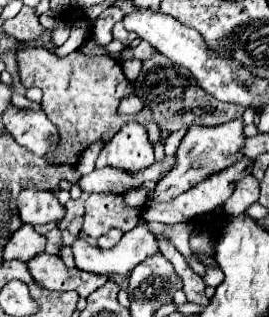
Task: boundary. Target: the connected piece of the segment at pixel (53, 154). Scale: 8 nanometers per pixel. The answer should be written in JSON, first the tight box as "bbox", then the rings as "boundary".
{"bbox":[17,48,155,166],"boundary":[[[21,48],[17,50],[17,64],[19,64],[21,84],[25,88],[37,86],[43,92],[41,108],[59,132],[59,142],[51,146],[45,158],[47,164],[77,166],[81,160],[81,154],[91,144],[95,142],[107,144],[121,130],[123,124],[139,122],[143,128],[147,128],[149,122],[155,122],[147,106],[133,116],[117,114],[121,98],[133,94],[133,86],[127,82],[119,62],[107,54],[85,56],[83,52],[77,50],[65,58],[57,58],[47,48]]]}

